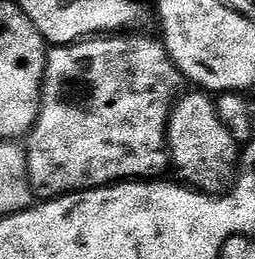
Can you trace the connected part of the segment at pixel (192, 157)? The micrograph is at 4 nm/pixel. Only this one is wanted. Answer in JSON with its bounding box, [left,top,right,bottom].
[167,90,239,196]

